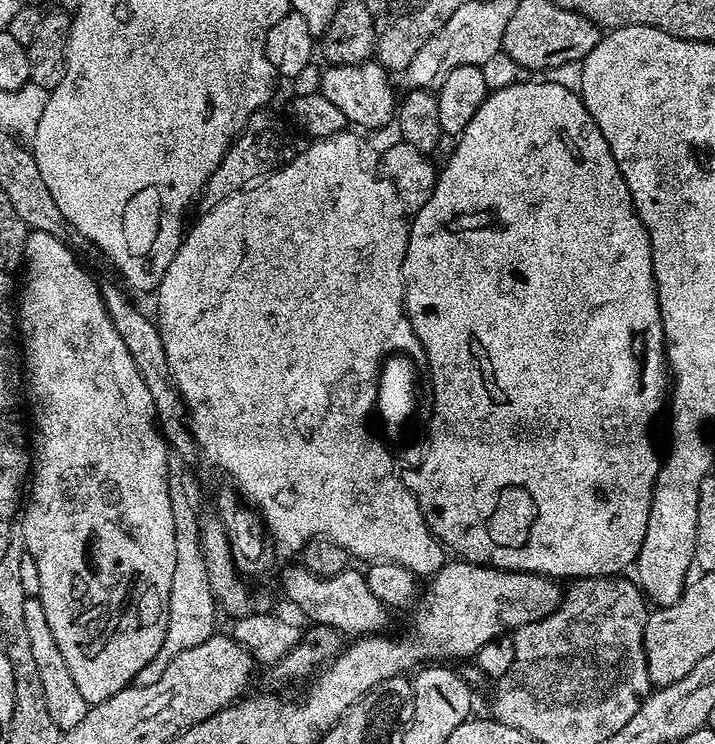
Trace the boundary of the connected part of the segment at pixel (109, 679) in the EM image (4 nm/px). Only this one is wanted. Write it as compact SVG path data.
M56 288L44 292L50 294L40 294L38 302L28 302L28 308L34 308L28 310L34 324L28 324L28 341L24 343L44 346L22 350L22 360L36 360L36 376L26 376L26 400L27 403L28 400L32 403L32 424L36 427L36 452L34 448L35 467L30 472L32 497L29 500L27 497L26 507L23 509L24 547L38 564L41 583L38 599L46 614L46 622L50 622L50 634L54 634L56 648L62 650L62 658L66 658L66 666L70 666L70 674L78 686L78 692L91 706L101 704L106 698L129 687L137 679L135 676L148 663L152 664L156 660L166 636L167 608L175 562L174 518L170 514L166 470L166 458L170 449L156 422L154 398L150 398L146 382L142 382L142 374L138 374L138 366L134 366L134 358L130 358L126 342L118 338L118 330L114 330L114 322L110 322L110 314L98 288Z

